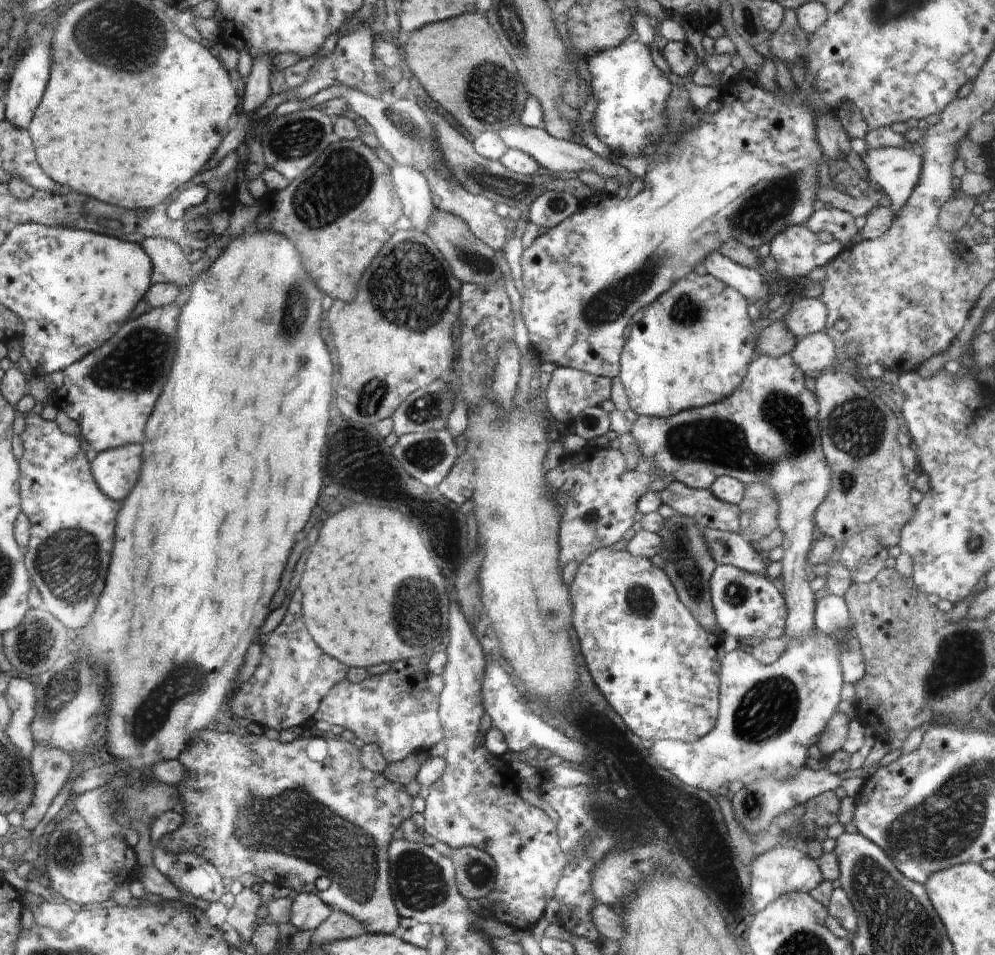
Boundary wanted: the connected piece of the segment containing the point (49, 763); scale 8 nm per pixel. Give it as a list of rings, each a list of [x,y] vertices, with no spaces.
[[[34,744],[30,762],[32,776],[36,778],[36,796],[32,798],[30,806],[22,812],[21,826],[25,830],[32,831],[42,822],[54,796],[57,796],[64,786],[72,762],[68,752],[64,752],[62,748],[44,744]]]

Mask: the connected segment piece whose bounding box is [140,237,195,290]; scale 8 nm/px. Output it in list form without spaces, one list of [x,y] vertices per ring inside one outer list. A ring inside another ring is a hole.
[[[148,237],[140,244],[155,263],[154,281],[156,283],[174,284],[183,290],[195,279],[191,263],[179,245],[172,244],[160,237]]]

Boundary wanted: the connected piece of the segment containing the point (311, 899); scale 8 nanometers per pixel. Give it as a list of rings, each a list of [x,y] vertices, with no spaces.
[[[298,893],[292,901],[290,924],[296,930],[316,930],[330,911],[330,907],[315,894]]]

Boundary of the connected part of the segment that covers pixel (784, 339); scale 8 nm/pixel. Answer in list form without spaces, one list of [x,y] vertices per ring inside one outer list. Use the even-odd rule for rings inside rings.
[[[784,319],[776,320],[758,332],[756,349],[764,356],[778,358],[791,353],[798,339],[786,328]]]

